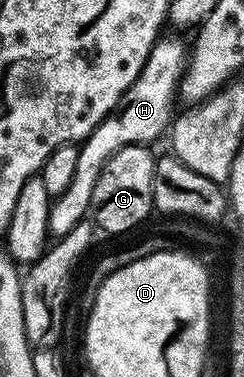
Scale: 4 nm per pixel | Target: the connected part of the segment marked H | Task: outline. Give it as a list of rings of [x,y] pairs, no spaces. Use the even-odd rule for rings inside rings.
[[[165,34],[154,44],[151,54],[139,74],[139,78],[135,78],[135,82],[131,82],[131,86],[121,95],[117,107],[110,112],[109,117],[99,126],[95,126],[95,130],[80,145],[79,166],[75,166],[75,178],[71,178],[71,186],[67,186],[67,190],[63,190],[63,194],[56,197],[49,206],[50,237],[63,237],[72,230],[77,223],[86,219],[87,213],[90,211],[89,203],[91,202],[91,194],[95,190],[95,182],[99,182],[101,167],[103,167],[120,148],[128,144],[143,144],[149,146],[152,145],[152,140],[159,139],[161,135],[162,139],[162,137],[166,135],[167,129],[170,127],[171,121],[175,116],[173,103],[178,103],[179,100],[181,76],[185,73],[186,63],[186,41],[184,44],[183,41],[176,40],[175,37]]]

